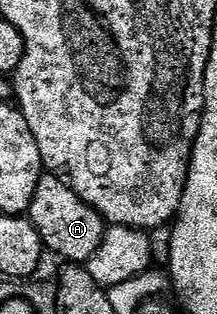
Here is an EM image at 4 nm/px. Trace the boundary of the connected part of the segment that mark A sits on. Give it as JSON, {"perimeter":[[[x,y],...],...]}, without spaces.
{"perimeter":[[[54,174],[43,175],[36,188],[28,219],[36,226],[47,253],[55,252],[74,266],[87,263],[100,250],[108,225],[92,206],[88,206],[65,179]]]}

